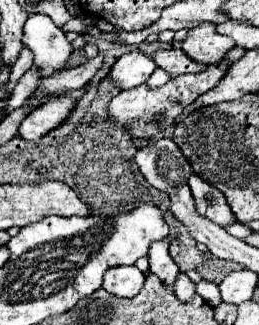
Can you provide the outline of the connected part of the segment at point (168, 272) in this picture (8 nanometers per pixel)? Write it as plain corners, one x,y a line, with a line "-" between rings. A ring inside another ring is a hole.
169,237
155,241
149,249
149,271
159,277
159,281
173,293
173,283
179,275
177,263
169,255

